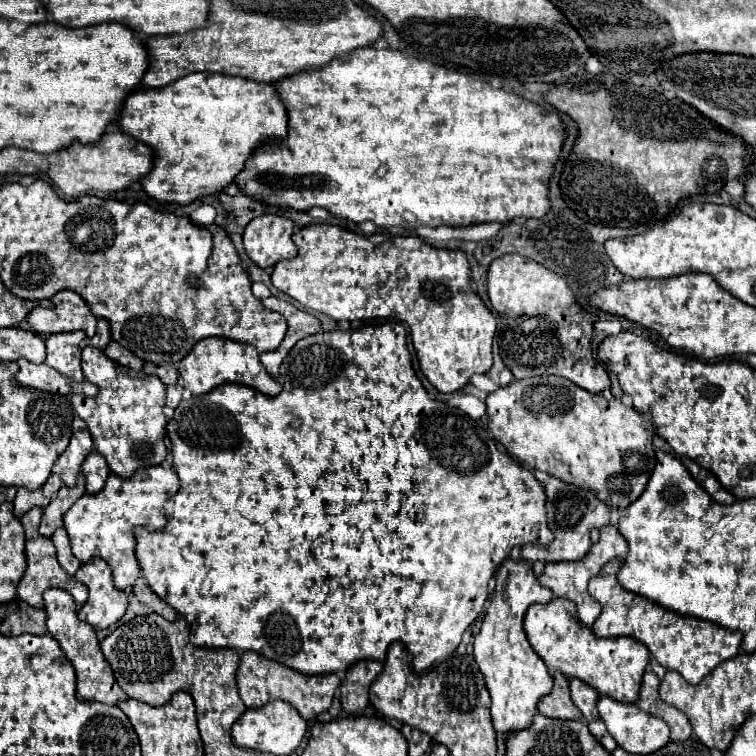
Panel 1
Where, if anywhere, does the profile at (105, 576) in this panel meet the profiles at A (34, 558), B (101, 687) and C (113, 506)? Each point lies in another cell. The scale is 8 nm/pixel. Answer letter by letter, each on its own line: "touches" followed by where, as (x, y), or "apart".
A: touches (86, 586)
B: touches (84, 621)
C: touches (110, 570)

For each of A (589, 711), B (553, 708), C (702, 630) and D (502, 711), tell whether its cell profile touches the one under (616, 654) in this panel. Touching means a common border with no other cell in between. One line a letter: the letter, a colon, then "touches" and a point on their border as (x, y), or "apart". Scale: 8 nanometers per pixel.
A: touches (587, 684)
B: touches (561, 673)
C: touches (623, 636)
D: touches (527, 636)

